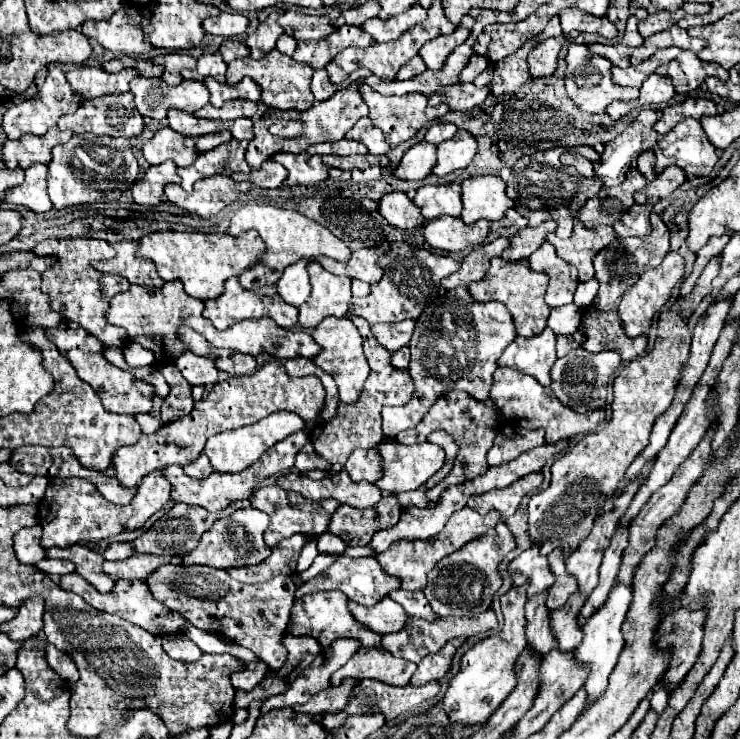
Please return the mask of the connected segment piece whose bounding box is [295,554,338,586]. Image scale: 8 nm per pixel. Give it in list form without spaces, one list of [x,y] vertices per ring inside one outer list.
[[[318,554],[310,568],[305,572],[298,574],[297,580],[295,580],[295,584],[299,586],[316,577],[325,571],[329,566],[331,566],[337,560],[337,558],[337,555]]]

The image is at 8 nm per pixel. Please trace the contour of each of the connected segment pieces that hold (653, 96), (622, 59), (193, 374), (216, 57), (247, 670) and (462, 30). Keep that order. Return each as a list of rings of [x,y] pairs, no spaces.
[[[650,74],[642,88],[640,88],[640,100],[648,102],[648,104],[660,104],[660,102],[668,102],[672,96],[676,94],[676,90],[672,88],[672,82],[662,76],[662,74]]]
[[[594,43],[590,46],[590,50],[592,50],[592,54],[602,54],[602,56],[608,58],[614,66],[620,68],[631,66],[630,54],[632,48],[628,47],[624,43],[614,45]]]
[[[182,352],[176,360],[174,366],[182,372],[182,376],[194,386],[194,384],[216,384],[218,382],[218,368],[212,364],[212,360],[196,356],[194,352]]]
[[[219,52],[213,54],[202,55],[198,58],[198,66],[196,70],[188,72],[190,76],[186,78],[192,78],[192,80],[204,80],[206,76],[212,76],[218,82],[226,82],[226,70],[227,64],[223,61]]]
[[[258,658],[254,662],[246,662],[242,672],[232,674],[232,684],[234,684],[234,688],[250,690],[266,676],[266,672],[268,672],[268,664],[264,664],[264,660]]]
[[[464,16],[460,26],[452,32],[452,34],[446,34],[446,36],[436,36],[434,40],[428,40],[422,48],[420,48],[420,56],[424,60],[424,64],[430,68],[430,70],[440,70],[446,56],[456,48],[460,46],[472,32],[472,26],[474,26],[474,20],[470,16]]]

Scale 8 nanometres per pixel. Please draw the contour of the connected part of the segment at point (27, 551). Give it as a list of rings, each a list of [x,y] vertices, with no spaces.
[[[36,524],[36,526],[24,528],[14,535],[13,549],[16,558],[22,564],[34,566],[46,558],[46,550],[40,544],[40,534],[42,534],[42,528],[40,528],[40,524]]]

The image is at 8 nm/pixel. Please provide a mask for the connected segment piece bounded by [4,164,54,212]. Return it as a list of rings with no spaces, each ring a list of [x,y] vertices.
[[[32,164],[26,170],[26,180],[20,186],[10,188],[4,200],[10,204],[30,208],[34,212],[50,212],[54,206],[46,188],[48,188],[48,166]]]

